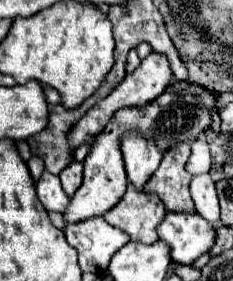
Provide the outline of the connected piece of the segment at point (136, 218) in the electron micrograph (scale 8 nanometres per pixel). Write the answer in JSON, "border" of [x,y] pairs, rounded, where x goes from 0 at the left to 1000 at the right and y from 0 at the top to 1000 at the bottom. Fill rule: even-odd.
{"border":[[[562,648],[545,655],[545,683],[511,712],[511,726],[442,762],[468,797],[519,811],[562,840],[562,854],[614,868],[682,854],[674,797],[700,783],[700,769],[708,733],[682,698],[665,698],[657,683],[588,676]]]}

